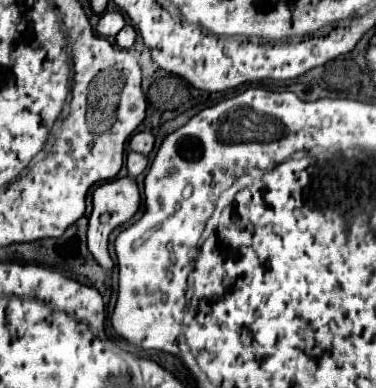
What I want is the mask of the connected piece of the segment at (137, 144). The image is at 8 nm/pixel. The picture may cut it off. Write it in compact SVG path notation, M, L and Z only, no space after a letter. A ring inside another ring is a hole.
M141 131L141 133L135 133L135 135L129 139L129 149L147 155L147 153L153 149L153 143L155 143L153 135L151 135L149 131Z

